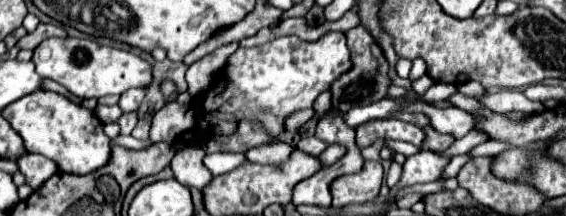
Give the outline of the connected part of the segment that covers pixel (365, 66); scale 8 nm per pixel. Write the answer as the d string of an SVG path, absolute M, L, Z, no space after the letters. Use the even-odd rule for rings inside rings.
M354 27L346 31L348 39L348 49L352 53L352 67L342 73L330 87L332 93L332 107L338 111L348 111L348 107L354 105L370 105L386 97L390 79L388 79L388 63L376 45L376 41L370 37L370 33L364 27ZM380 65L384 65L384 71L380 71Z

